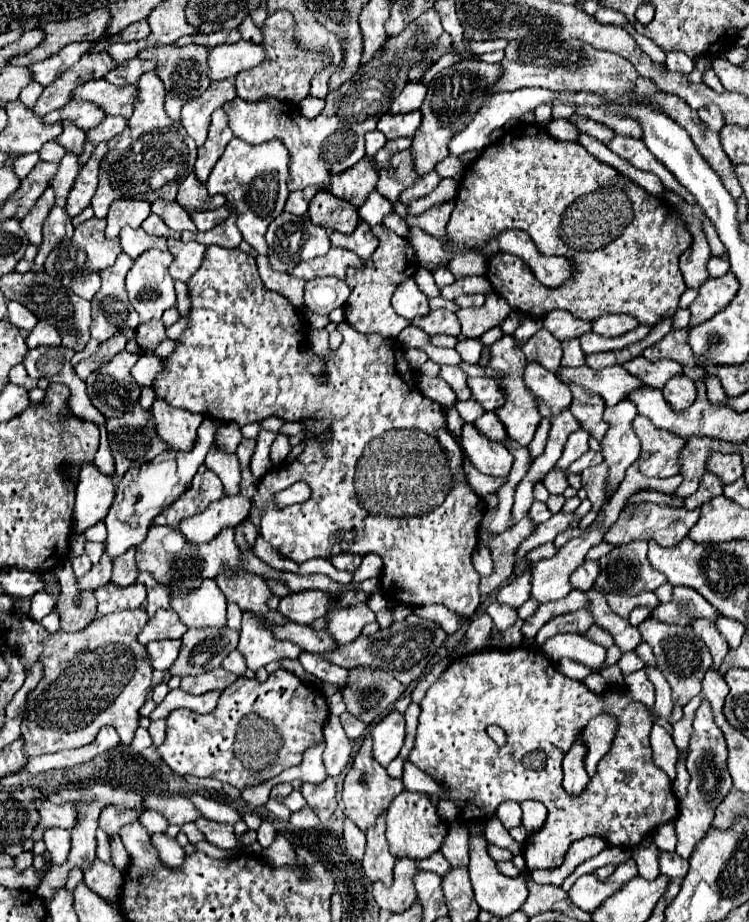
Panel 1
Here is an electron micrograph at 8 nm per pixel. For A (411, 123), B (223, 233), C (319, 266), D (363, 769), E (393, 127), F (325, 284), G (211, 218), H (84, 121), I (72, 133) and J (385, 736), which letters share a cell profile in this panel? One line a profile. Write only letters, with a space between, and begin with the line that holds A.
A E
B
C
D
F
G
H
I
J

